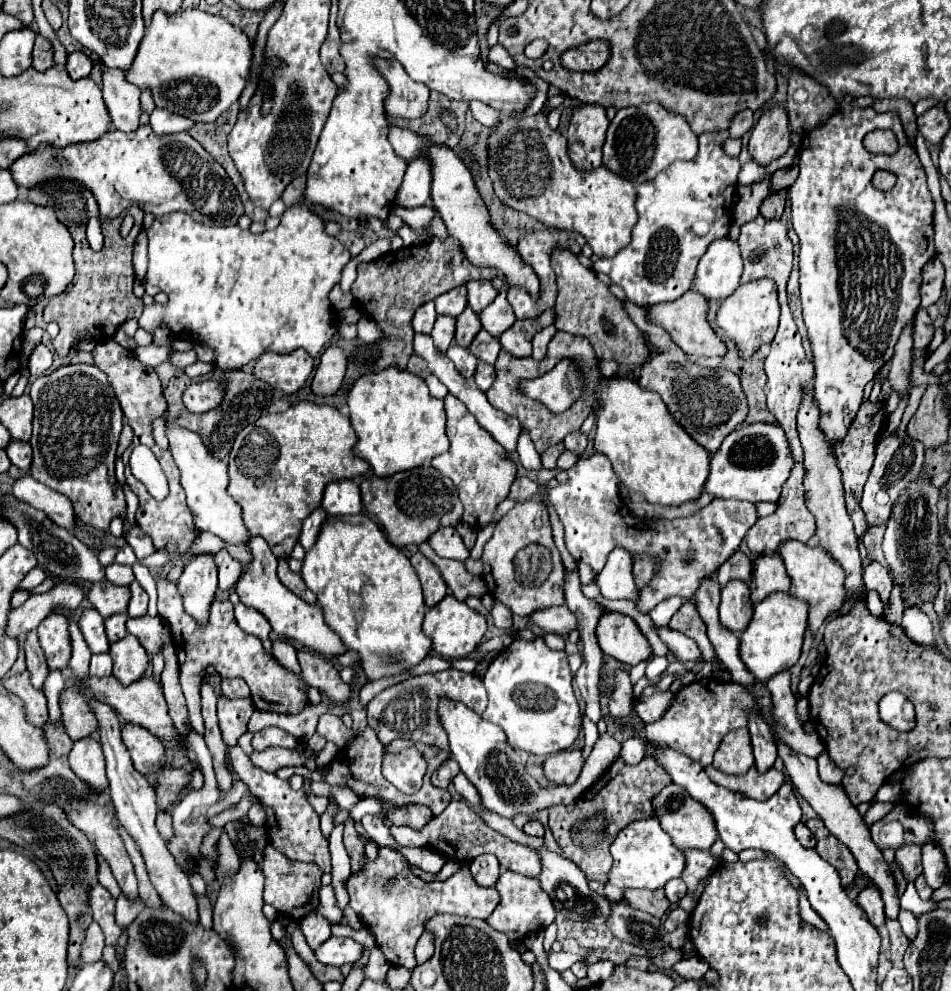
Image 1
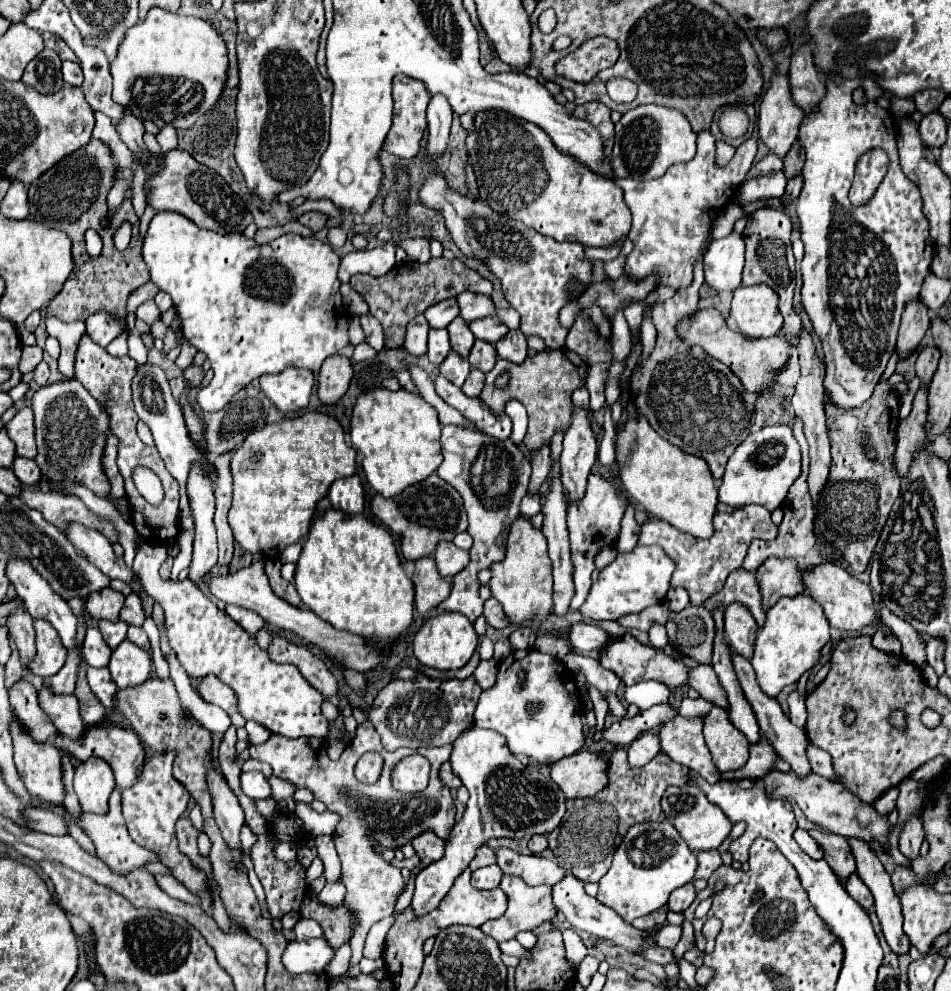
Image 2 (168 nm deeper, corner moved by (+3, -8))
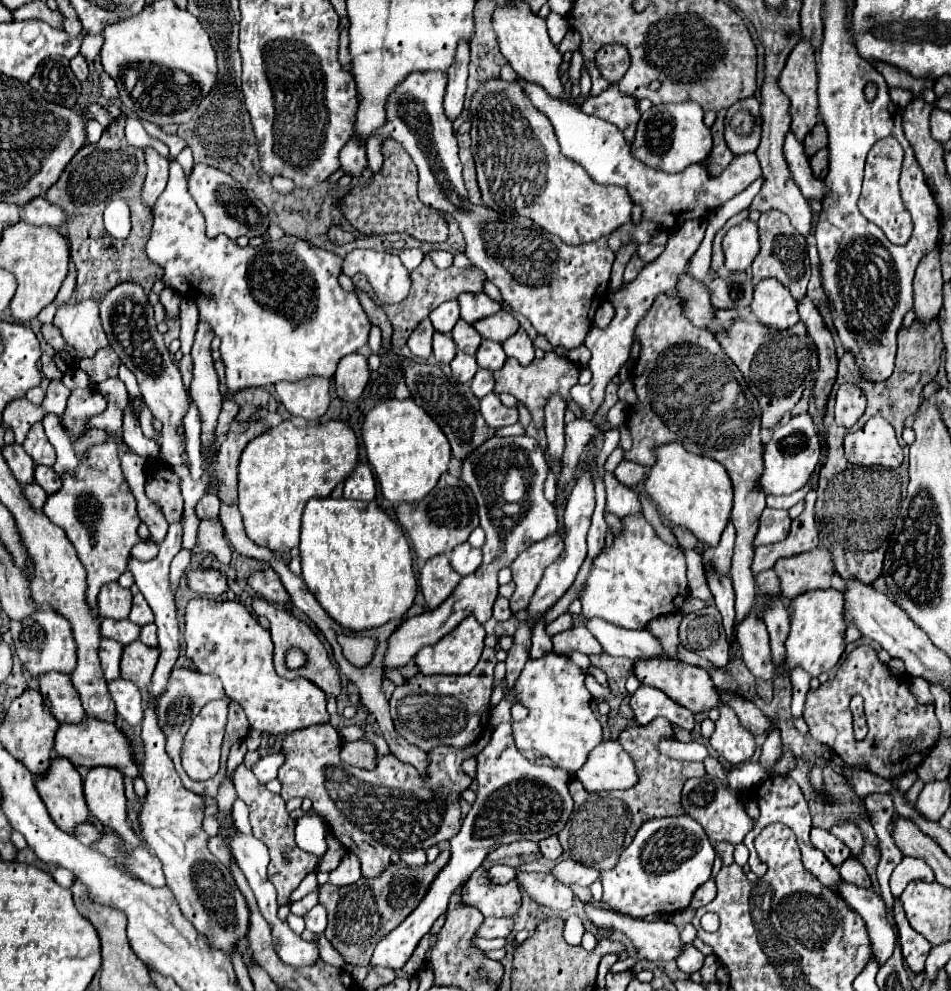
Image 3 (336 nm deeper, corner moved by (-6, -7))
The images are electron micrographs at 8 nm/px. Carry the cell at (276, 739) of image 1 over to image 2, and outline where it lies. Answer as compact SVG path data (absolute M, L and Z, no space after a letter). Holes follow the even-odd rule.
M363 722L359 724L359 736L347 744L347 750L341 754L337 762L327 758L327 752L323 748L321 740L307 740L307 738L285 738L273 734L265 744L249 746L251 758L259 762L267 762L273 768L273 776L291 780L297 788L309 788L317 800L321 800L329 812L341 814L341 822L337 824L337 830L333 834L337 854L341 858L343 874L341 882L347 888L345 894L345 906L351 914L353 920L353 936L349 940L351 944L351 960L349 966L357 966L359 960L363 958L363 946L365 946L365 936L369 928L391 916L397 904L397 898L405 886L405 880L401 872L397 872L395 866L385 862L375 850L373 844L367 840L367 834L377 838L379 848L401 848L409 844L413 836L419 836L425 830L433 830L437 836L447 838L453 824L455 824L455 804L451 798L449 788L445 788L439 780L439 768L443 762L449 760L451 754L451 744L441 747L419 748L399 748L395 752L387 752L381 746L381 740L373 728L373 724ZM365 752L379 752L383 756L383 772L379 782L367 786L361 784L353 776L353 768L357 760ZM409 754L423 754L431 762L431 780L429 780L427 790L419 794L399 794L391 788L389 784L389 772L395 762L399 762L403 756Z

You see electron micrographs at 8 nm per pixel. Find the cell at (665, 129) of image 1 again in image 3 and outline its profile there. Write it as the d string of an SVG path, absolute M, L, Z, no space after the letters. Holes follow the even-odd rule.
M670 103L670 105L652 105L642 113L636 139L632 143L632 153L646 161L646 165L660 167L666 173L680 173L688 165L704 161L712 147L712 133L702 121L704 111L698 103Z

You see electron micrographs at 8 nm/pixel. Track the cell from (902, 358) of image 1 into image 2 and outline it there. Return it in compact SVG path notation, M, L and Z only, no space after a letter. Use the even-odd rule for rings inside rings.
M919 298L911 300L905 306L901 328L899 328L899 338L897 338L897 354L899 354L901 362L907 360L913 354L913 350L919 346L929 324L931 324L931 320L929 320L927 308L921 304Z

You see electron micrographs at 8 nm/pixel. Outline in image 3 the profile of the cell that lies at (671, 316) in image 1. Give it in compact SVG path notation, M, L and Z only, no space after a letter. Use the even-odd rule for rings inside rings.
M738 319L734 321L734 325L730 327L728 333L718 335L718 341L722 345L722 349L726 351L726 355L734 361L734 365L742 371L746 385L750 387L750 391L754 393L754 397L760 403L762 409L762 427L776 427L780 423L780 419L792 411L792 407L800 401L802 391L804 391L804 383L808 379L810 373L814 373L818 369L818 353L814 347L814 341L810 339L806 325L800 321L788 329L776 329L776 327L766 327L760 321L746 321L746 319Z

